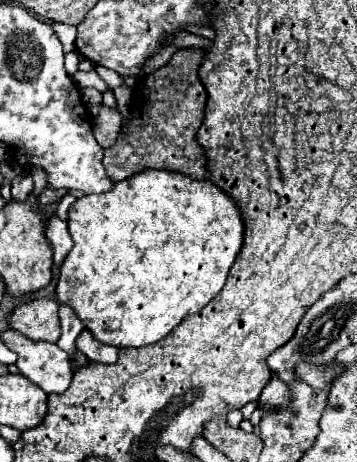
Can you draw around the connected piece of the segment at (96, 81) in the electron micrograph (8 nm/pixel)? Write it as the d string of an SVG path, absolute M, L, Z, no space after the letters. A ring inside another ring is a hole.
M92 70L92 72L76 72L74 76L72 76L72 80L80 86L80 88L86 88L86 86L90 86L90 88L96 88L98 92L106 92L106 90L110 90L108 86L106 86L106 82Z

